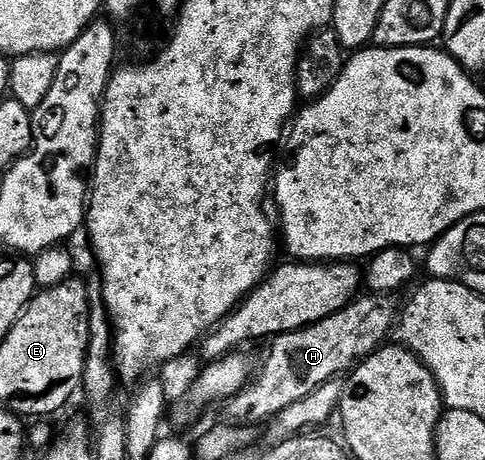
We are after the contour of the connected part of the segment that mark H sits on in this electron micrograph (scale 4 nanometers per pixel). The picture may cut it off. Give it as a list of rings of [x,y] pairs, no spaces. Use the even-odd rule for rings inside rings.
[[[368,293],[365,296],[365,299],[353,299],[338,313],[311,323],[301,331],[288,331],[285,335],[275,336],[264,364],[261,367],[259,364],[248,386],[223,404],[222,410],[228,418],[225,420],[232,425],[267,424],[278,413],[282,413],[282,409],[290,409],[294,401],[302,401],[302,397],[314,393],[314,389],[323,383],[340,379],[345,373],[351,372],[361,359],[367,359],[387,340],[384,339],[387,335],[393,334],[398,307],[388,300],[391,298],[387,294]]]

